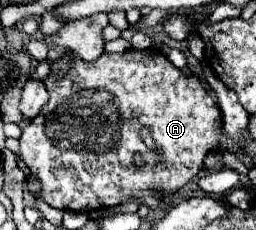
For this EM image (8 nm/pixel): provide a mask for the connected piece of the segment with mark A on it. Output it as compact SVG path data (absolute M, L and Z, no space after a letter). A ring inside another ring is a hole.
M149 47L145 51L137 51L137 49L127 49L123 53L109 53L109 55L101 55L97 61L83 61L83 59L77 59L71 73L67 77L55 77L53 73L49 75L49 79L45 81L45 87L49 91L49 101L47 105L41 109L41 113L23 129L23 135L19 139L21 143L21 159L25 161L25 165L29 167L31 175L39 179L41 183L41 191L39 191L39 199L43 199L47 205L55 207L55 209L61 209L61 211L79 211L79 213L91 213L93 209L103 209L103 207L115 207L119 203L125 203L129 199L135 199L139 197L141 199L141 205L147 205L149 209L157 209L161 207L163 203L169 202L171 195L183 187L187 181L191 181L199 171L201 171L201 165L203 165L203 157L205 153L209 153L211 149L217 149L221 147L221 127L223 127L223 121L221 121L221 109L219 109L217 103L213 101L213 97L205 91L201 79L191 73L191 75L185 75L181 69L177 69L161 51L157 51L155 47ZM147 125L151 127L153 131L153 139L155 143L159 145L159 153L155 153L153 149L145 147L143 141L139 139L139 129ZM135 153L141 153L145 155L145 167L139 169L135 167L133 163L133 155Z

